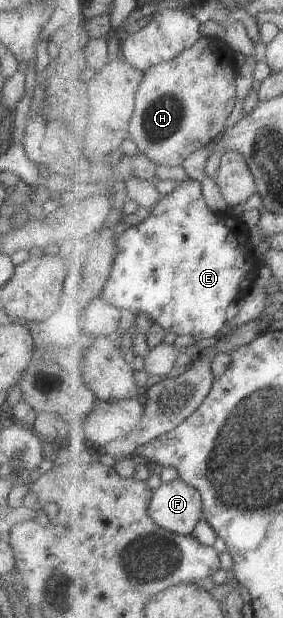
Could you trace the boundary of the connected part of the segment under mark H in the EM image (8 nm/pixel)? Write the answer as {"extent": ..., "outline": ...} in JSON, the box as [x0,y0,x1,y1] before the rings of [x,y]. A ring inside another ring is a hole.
{"extent":[129,37,236,166],"outline":[[[202,37],[192,48],[182,51],[176,58],[161,62],[145,72],[135,100],[135,113],[129,131],[133,142],[154,164],[182,166],[184,160],[211,144],[225,129],[228,116],[236,106],[236,72],[232,47],[222,46],[218,37]]]}

